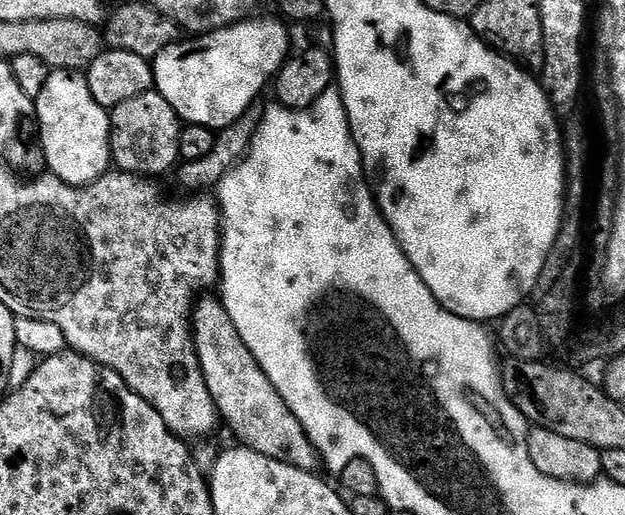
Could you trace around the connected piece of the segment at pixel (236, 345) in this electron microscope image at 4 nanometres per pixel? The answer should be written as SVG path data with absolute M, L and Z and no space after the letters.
M221 299L206 300L203 304L201 301L195 307L192 335L208 394L212 394L212 402L218 408L221 423L234 431L238 439L235 441L256 454L264 454L264 458L276 458L305 472L314 472L320 464L317 450L304 426L300 426L296 414L292 414L284 398L280 398L276 386L272 386L268 374L264 374L256 358L252 358L252 350L248 350L244 338L240 338Z

